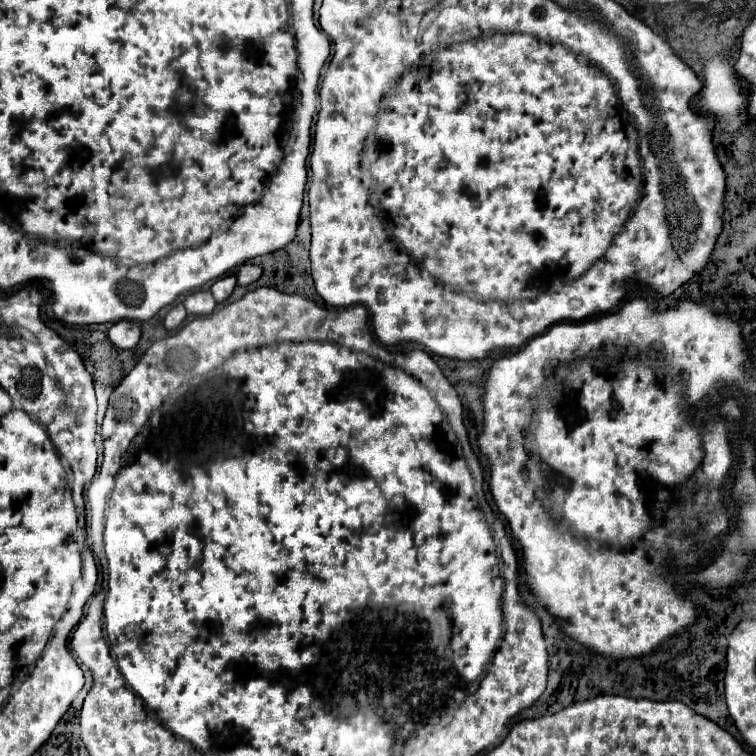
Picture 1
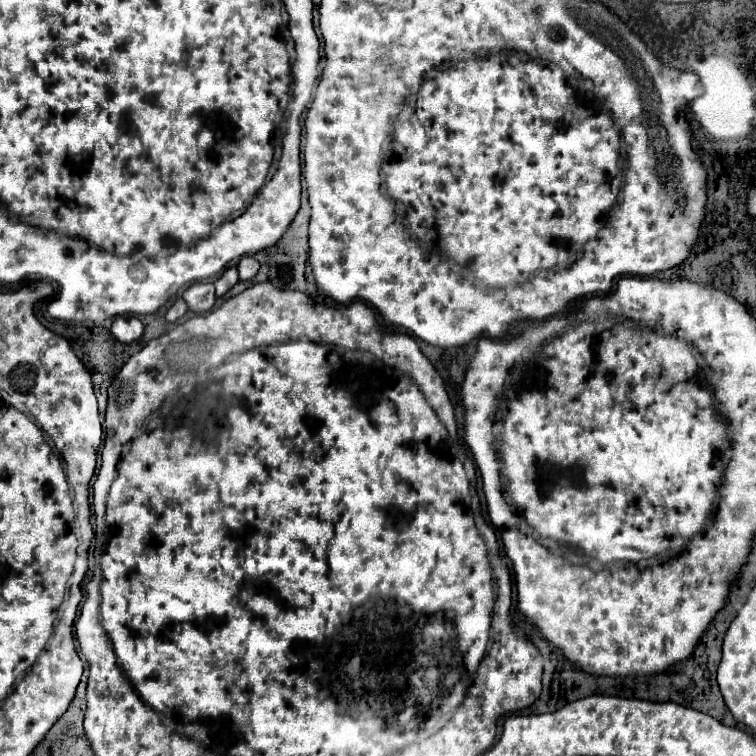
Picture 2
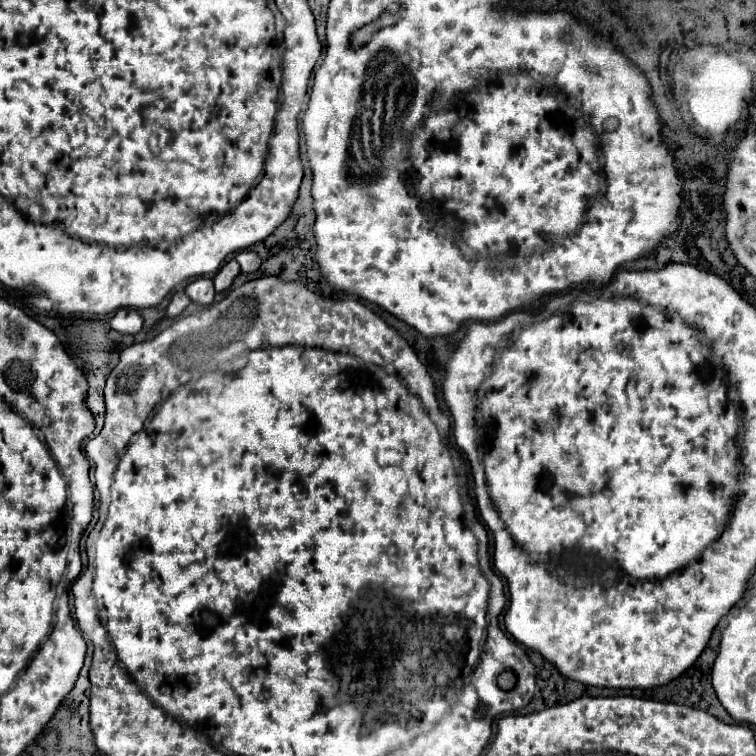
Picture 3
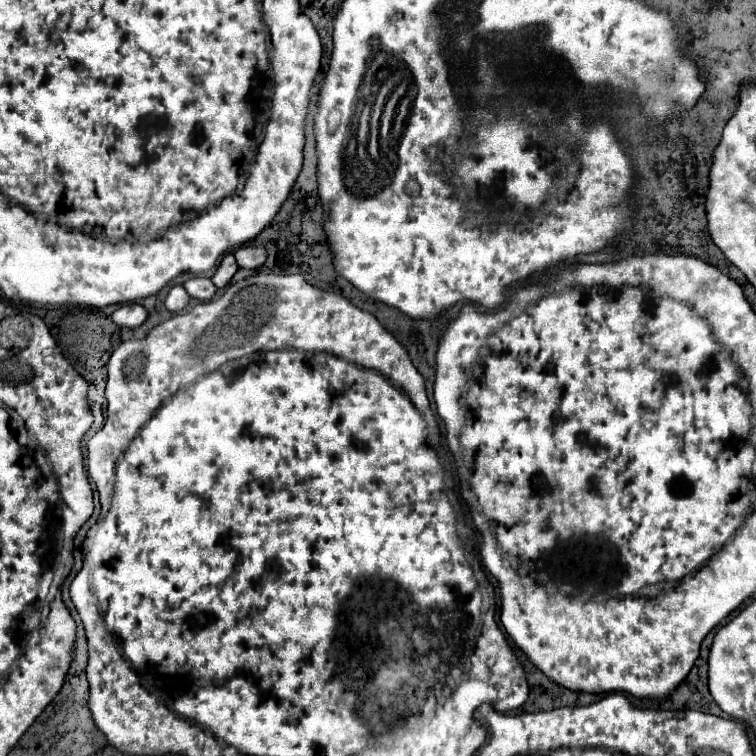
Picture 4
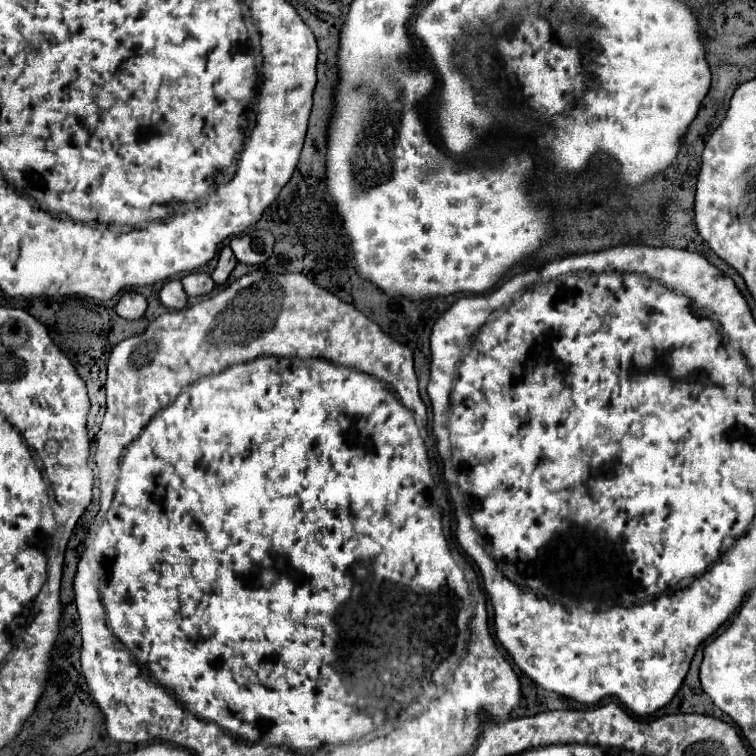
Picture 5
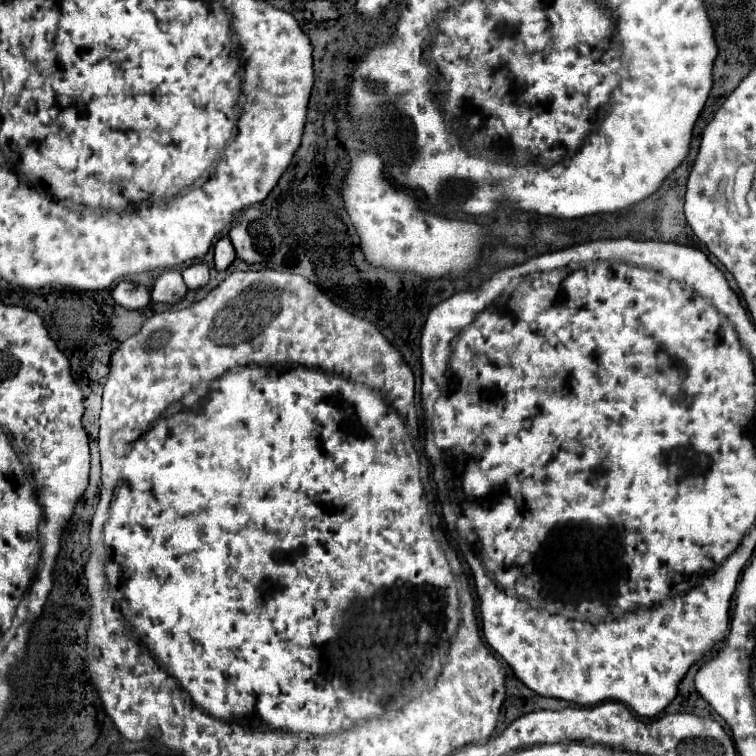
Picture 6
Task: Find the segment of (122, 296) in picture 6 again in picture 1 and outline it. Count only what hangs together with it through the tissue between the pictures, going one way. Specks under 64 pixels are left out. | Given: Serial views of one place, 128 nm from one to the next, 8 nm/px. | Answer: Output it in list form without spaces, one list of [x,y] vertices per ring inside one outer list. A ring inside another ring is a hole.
[[[120,320],[106,334],[108,334],[108,340],[114,344],[114,348],[130,350],[140,340],[140,326],[130,320]]]

